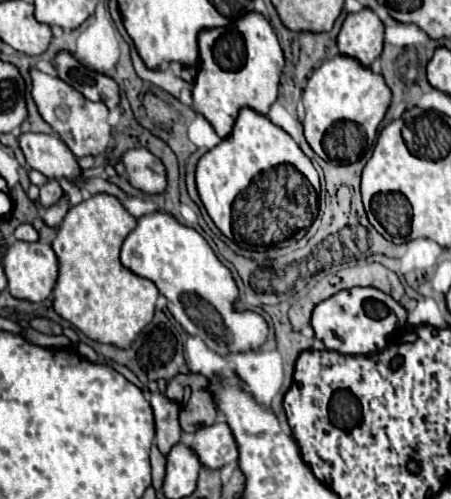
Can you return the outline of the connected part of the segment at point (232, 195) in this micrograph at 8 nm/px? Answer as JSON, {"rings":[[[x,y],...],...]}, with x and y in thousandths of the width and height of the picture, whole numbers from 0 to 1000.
{"rings":[[[537,216],[514,265],[483,293],[461,301],[435,335],[435,375],[448,409],[497,473],[514,473],[514,405],[523,409],[532,393],[528,377],[545,377],[572,345],[594,345],[616,329],[647,329],[683,357],[696,381],[710,381],[705,345],[696,341],[687,317],[665,301],[665,293],[621,253],[603,248],[594,232],[559,216]]]}

